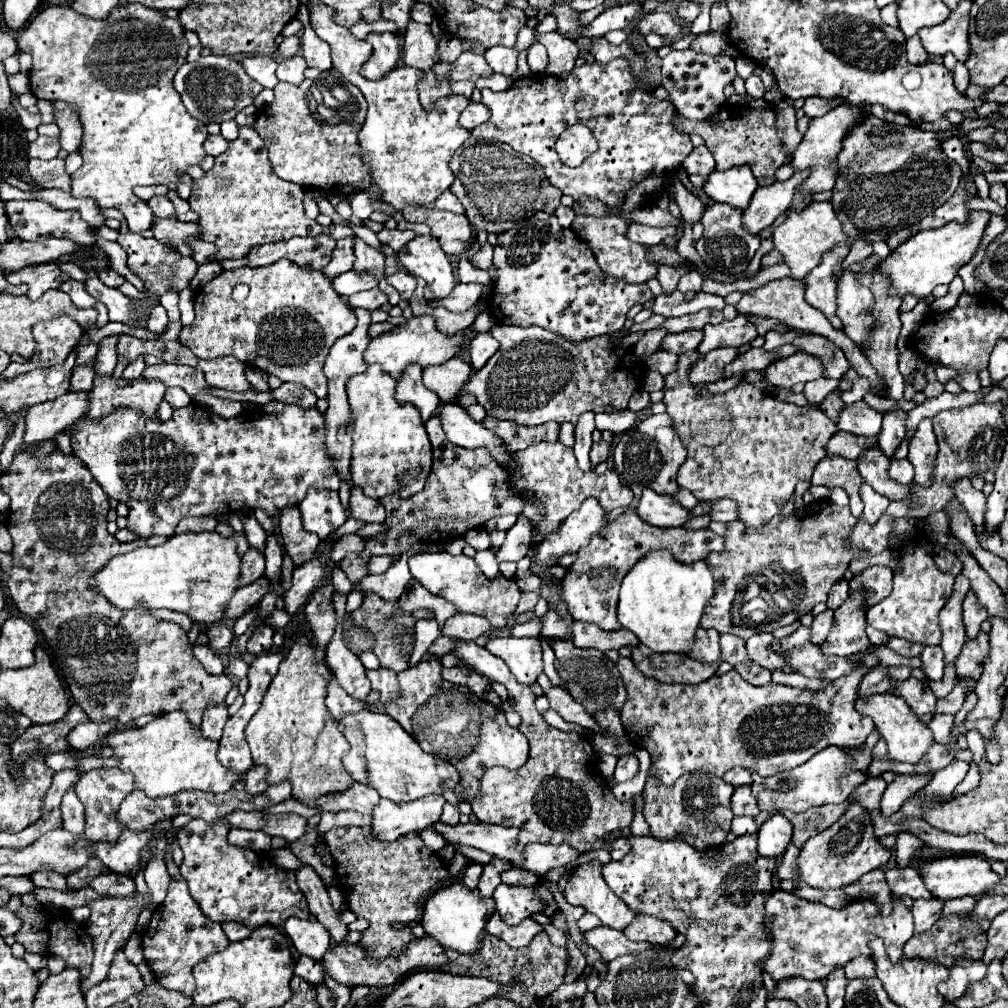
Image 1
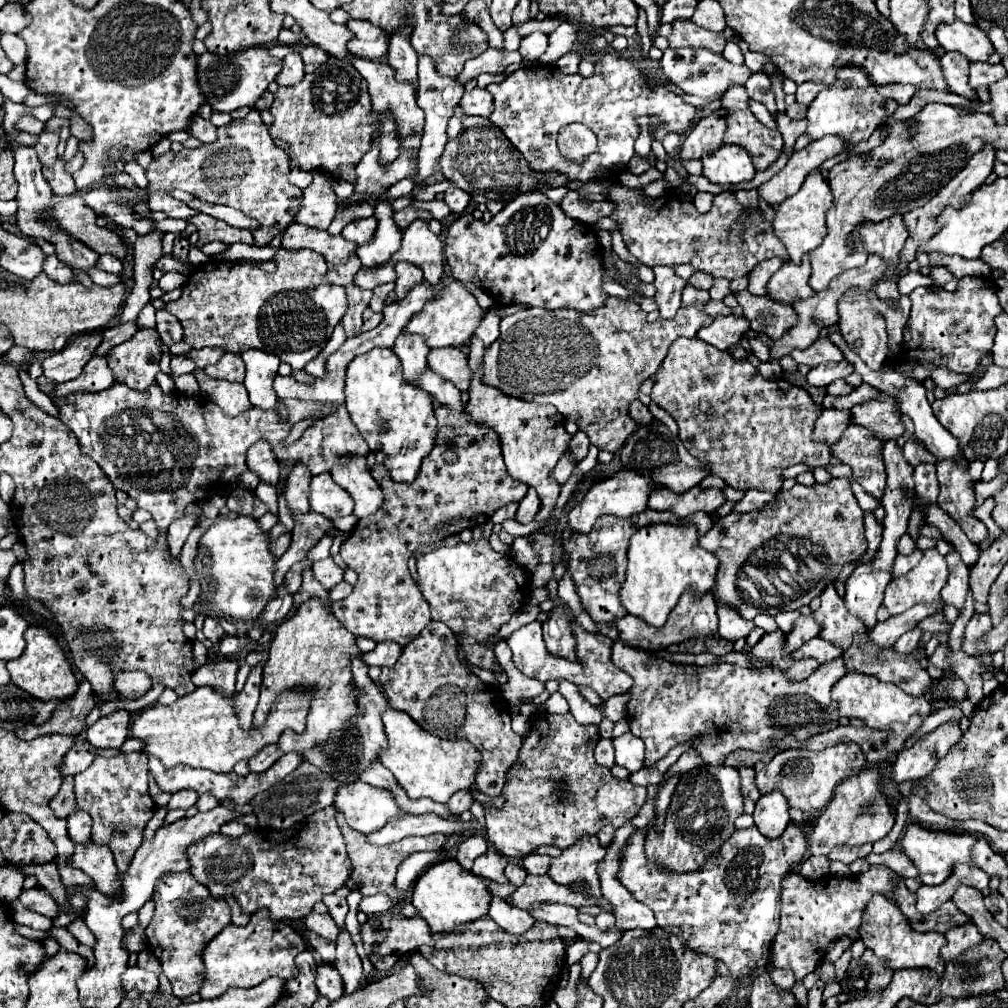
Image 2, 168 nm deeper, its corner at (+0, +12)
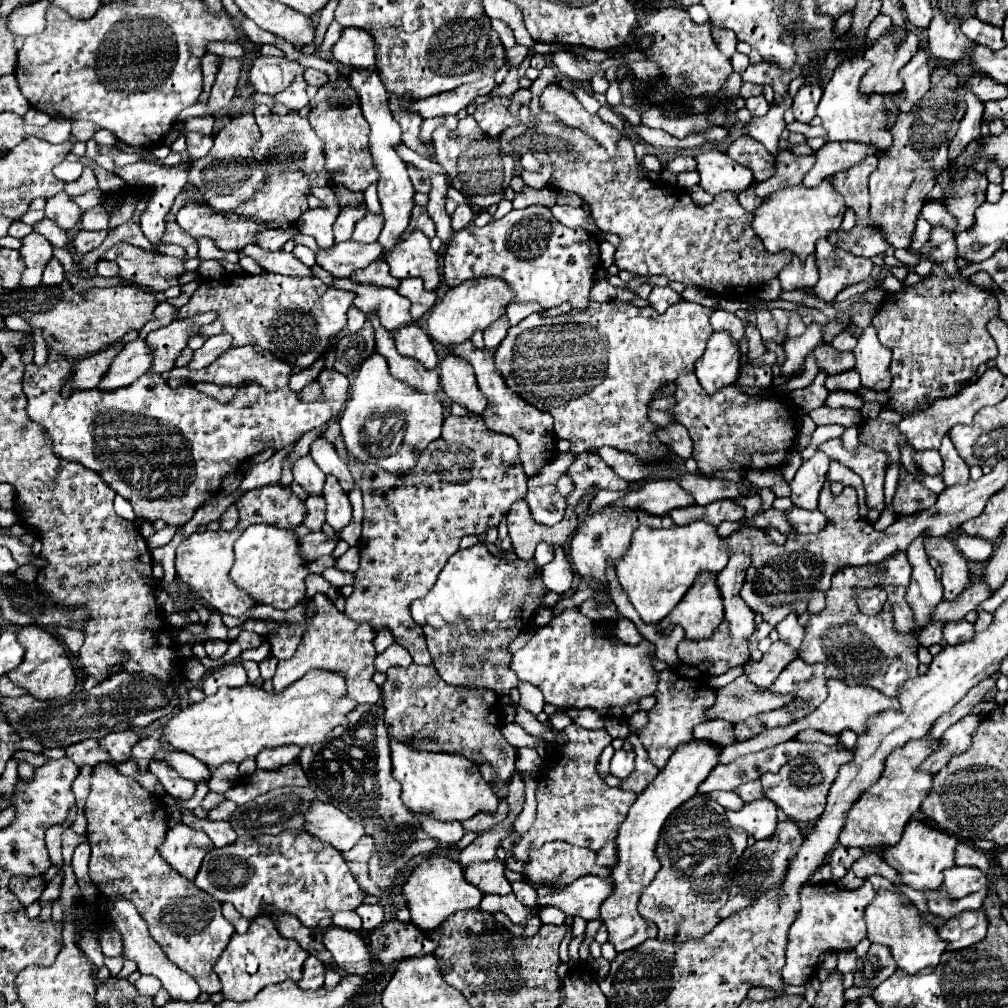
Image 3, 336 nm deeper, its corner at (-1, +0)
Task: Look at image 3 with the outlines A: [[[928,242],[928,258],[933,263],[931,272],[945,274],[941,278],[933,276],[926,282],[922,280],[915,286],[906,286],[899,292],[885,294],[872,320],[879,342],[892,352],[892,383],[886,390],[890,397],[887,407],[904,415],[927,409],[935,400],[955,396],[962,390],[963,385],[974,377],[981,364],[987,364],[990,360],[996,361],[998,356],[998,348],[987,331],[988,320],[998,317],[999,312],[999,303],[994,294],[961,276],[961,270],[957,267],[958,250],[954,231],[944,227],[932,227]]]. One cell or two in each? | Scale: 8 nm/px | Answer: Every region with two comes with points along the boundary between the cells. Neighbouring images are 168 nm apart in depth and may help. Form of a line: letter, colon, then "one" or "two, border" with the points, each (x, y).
A: one

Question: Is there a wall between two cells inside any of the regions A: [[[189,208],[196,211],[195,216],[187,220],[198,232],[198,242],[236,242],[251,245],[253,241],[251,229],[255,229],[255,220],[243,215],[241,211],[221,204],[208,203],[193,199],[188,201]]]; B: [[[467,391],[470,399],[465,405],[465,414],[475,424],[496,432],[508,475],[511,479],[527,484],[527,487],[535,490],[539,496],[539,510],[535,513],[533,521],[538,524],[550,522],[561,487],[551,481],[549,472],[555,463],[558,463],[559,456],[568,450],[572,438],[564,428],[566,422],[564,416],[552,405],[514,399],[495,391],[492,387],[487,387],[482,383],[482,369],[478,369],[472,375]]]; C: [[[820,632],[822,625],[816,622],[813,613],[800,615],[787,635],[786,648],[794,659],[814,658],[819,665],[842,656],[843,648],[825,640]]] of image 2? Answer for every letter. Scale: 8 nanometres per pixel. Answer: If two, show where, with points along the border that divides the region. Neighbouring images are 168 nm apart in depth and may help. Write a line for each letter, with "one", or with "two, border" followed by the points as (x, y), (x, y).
A: two, border (196, 213), (208, 213), (223, 219), (231, 225), (250, 230)
B: one
C: two, border (819, 635), (806, 641), (792, 652)

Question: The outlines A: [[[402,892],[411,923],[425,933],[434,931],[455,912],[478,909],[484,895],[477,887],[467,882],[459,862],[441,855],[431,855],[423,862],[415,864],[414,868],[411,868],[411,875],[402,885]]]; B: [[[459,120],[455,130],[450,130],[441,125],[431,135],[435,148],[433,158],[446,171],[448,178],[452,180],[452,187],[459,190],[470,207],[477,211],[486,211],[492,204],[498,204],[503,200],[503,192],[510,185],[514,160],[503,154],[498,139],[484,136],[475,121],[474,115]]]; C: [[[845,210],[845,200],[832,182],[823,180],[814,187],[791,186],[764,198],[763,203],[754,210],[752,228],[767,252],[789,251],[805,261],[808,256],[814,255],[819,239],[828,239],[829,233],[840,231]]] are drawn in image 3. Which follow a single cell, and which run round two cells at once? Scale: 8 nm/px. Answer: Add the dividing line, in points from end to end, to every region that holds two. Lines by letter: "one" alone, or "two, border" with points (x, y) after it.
A: one
B: one
C: one

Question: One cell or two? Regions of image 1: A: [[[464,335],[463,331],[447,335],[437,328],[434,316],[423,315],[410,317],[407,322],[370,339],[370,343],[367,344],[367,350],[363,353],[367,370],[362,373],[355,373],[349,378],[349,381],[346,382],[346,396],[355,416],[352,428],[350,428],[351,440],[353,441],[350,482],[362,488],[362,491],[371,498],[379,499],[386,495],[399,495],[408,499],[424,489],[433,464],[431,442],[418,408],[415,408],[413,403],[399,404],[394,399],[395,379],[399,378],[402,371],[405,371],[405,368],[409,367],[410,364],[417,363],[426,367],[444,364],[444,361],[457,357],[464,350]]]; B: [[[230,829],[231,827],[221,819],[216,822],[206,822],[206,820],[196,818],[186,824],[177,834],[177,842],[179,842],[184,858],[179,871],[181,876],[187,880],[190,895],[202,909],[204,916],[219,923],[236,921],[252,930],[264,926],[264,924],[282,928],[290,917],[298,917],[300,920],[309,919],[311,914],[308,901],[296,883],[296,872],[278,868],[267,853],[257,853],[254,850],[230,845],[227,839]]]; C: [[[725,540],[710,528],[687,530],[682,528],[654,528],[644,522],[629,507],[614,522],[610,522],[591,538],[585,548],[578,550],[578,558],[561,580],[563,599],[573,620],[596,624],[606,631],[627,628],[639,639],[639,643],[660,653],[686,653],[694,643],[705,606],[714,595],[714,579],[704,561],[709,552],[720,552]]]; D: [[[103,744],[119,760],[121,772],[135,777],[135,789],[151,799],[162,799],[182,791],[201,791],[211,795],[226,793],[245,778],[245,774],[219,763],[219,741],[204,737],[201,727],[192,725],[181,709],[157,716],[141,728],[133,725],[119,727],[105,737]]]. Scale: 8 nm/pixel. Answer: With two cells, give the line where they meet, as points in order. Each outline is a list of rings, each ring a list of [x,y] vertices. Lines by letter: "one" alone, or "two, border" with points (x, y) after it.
A: two, border (367, 365), (372, 362), (377, 363), (394, 379)
B: one
C: two, border (703, 560), (682, 562), (666, 548), (649, 550), (621, 580), (616, 618), (623, 626)
D: one

